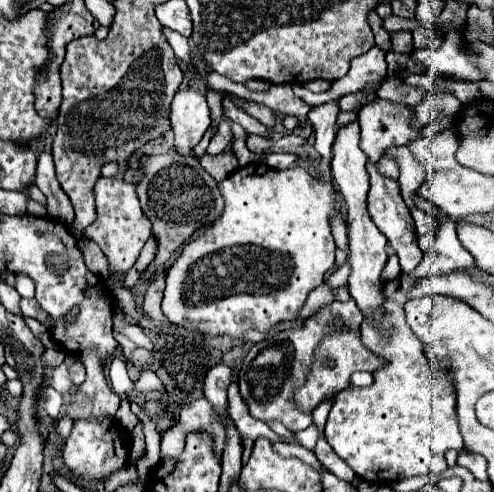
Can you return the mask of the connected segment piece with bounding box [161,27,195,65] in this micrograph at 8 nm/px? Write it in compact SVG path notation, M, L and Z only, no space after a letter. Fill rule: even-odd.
M163 27L161 31L163 31L165 39L169 41L169 45L173 47L175 59L185 59L187 63L195 65L195 61L193 61L193 57L191 57L191 49L189 49L189 39L187 39L187 37L181 37L181 33L177 33L177 31L173 31L173 29L167 29L167 27Z

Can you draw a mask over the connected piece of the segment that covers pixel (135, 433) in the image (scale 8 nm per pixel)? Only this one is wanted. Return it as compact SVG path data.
M139 421L135 425L135 429L131 431L131 453L129 453L129 459L131 463L141 455L141 451L145 449L145 437L143 437L143 421Z

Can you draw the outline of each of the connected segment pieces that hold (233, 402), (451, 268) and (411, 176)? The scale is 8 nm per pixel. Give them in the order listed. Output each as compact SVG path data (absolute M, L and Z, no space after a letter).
M233 367L233 381L229 385L229 413L231 419L235 423L235 429L241 433L241 445L243 445L243 465L249 461L251 457L251 449L253 449L253 441L257 437L269 437L273 441L281 441L281 437L277 437L263 421L257 421L249 415L247 405L243 403L241 395L239 395L239 387L237 387L237 375L235 375L235 367Z
M447 221L439 227L433 249L425 255L425 259L413 271L413 275L415 277L449 275L455 271L467 271L467 269L475 269L475 267L477 267L475 259L469 255L469 251L457 239L455 223Z
M403 145L403 147L395 147L395 149L387 149L385 153L393 155L397 161L399 161L399 167L401 167L401 175L399 175L399 185L401 185L401 191L403 191L403 199L407 203L409 209L415 209L415 201L413 201L413 195L417 193L417 189L425 183L427 179L427 171L423 165L419 165L411 151L409 151L409 145Z

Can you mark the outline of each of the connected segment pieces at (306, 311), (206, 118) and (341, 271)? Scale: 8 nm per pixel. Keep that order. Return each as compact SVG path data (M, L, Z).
M325 283L311 291L298 319L306 319L315 314L321 307L335 301L335 289L330 289Z
M181 87L173 99L171 111L173 147L179 153L189 153L211 125L211 111L205 95L197 87Z
M345 263L343 267L335 269L335 271L327 277L327 281L325 281L325 283L327 283L329 287L341 287L341 285L345 285L345 283L347 283L349 275L351 275L351 265L349 265L349 263Z

